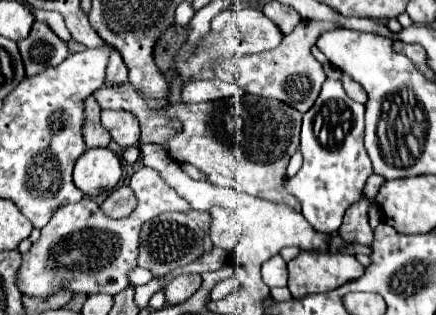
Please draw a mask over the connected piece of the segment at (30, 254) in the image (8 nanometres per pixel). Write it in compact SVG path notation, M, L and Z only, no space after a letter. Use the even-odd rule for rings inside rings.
M139 168L131 180L137 192L137 208L131 216L113 220L103 214L99 204L91 198L83 198L77 204L61 206L49 224L41 230L41 238L21 254L21 268L17 270L17 288L25 296L49 298L61 288L69 288L73 294L109 294L121 292L129 286L129 272L137 266L139 232L145 220L159 216L161 212L185 212L193 210L191 204L179 196L157 170Z

